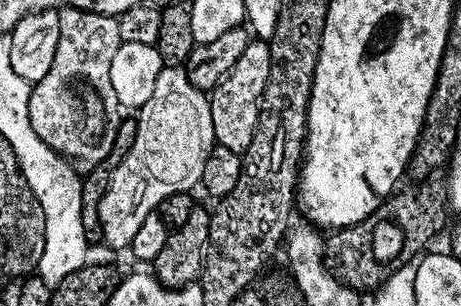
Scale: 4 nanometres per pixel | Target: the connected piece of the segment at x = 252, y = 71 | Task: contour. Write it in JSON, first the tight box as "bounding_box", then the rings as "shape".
{"bounding_box":[208,41,270,155],"shape":[[[251,41],[248,49],[240,53],[236,65],[227,73],[226,78],[209,92],[208,98],[212,109],[212,129],[214,142],[232,153],[241,155],[252,145],[252,133],[256,133],[258,124],[258,103],[262,100],[264,85],[268,85],[270,72],[270,44],[266,41]]]}

